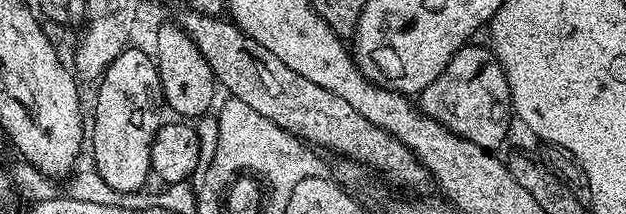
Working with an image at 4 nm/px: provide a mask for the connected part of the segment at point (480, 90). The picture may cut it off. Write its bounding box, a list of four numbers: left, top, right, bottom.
[419,43,514,151]

